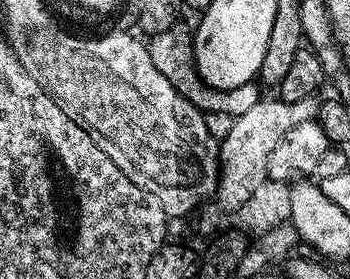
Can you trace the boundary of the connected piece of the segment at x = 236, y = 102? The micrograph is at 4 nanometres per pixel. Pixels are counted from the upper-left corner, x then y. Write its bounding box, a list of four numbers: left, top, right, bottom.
[147,24,263,120]

